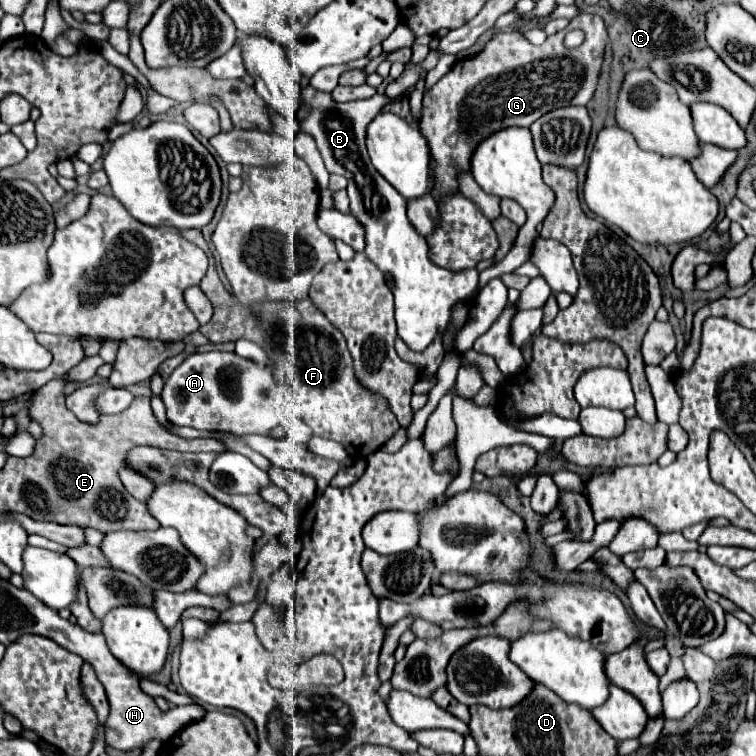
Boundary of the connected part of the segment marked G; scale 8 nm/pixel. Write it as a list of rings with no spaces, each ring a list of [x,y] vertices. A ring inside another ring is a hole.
[[[579,14],[569,22],[569,26],[545,40],[541,46],[533,46],[523,38],[519,32],[499,32],[493,36],[493,40],[487,42],[485,50],[479,56],[459,60],[449,74],[445,74],[433,90],[425,92],[423,96],[423,118],[419,122],[421,134],[429,140],[431,154],[435,158],[435,186],[431,194],[437,198],[441,194],[455,192],[459,188],[457,174],[461,170],[469,168],[469,158],[477,144],[487,138],[491,132],[497,132],[507,126],[531,126],[537,118],[543,114],[563,108],[563,106],[585,106],[597,86],[601,62],[603,62],[603,50],[607,44],[607,32],[603,26],[603,20],[599,16],[591,14]],[[569,30],[583,30],[585,40],[577,48],[567,48],[563,44],[563,38]]]

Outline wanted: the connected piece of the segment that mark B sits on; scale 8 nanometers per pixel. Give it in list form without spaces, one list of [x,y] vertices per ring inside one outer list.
[[[311,86],[303,90],[303,100],[311,106],[311,114],[305,124],[299,124],[303,132],[311,134],[317,142],[317,148],[323,156],[325,168],[329,172],[341,174],[349,180],[349,208],[365,232],[365,256],[381,270],[393,278],[393,296],[395,296],[395,322],[399,338],[411,350],[425,350],[437,334],[445,334],[451,324],[453,308],[459,302],[471,306],[479,292],[479,272],[451,272],[437,268],[429,260],[429,246],[423,236],[409,224],[405,216],[405,198],[373,168],[367,148],[365,148],[365,128],[377,112],[381,112],[387,102],[385,96],[375,94],[371,98],[353,100],[337,104],[331,100],[331,94],[317,92]]]

